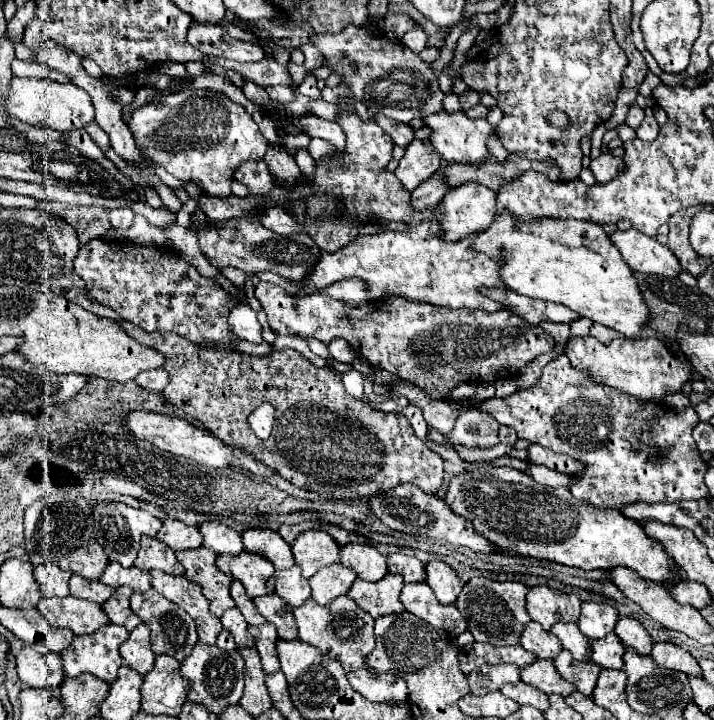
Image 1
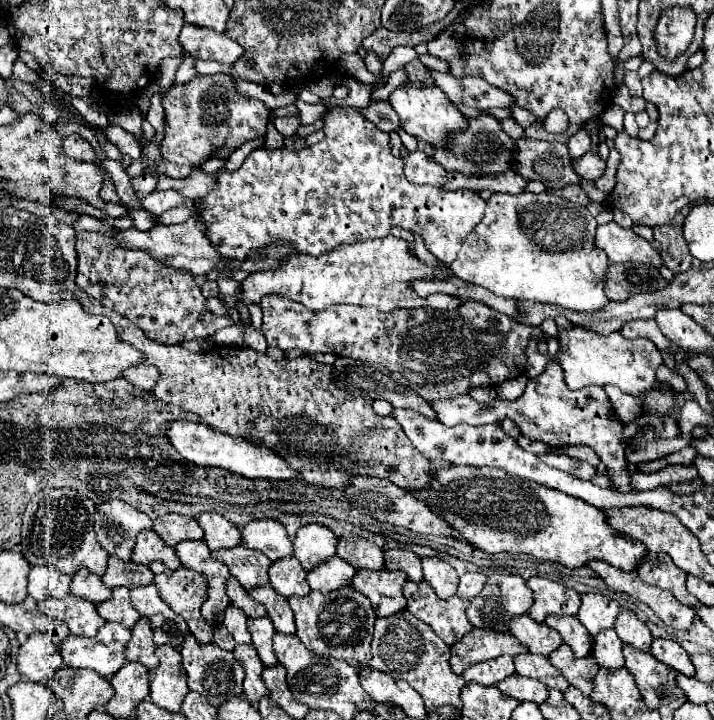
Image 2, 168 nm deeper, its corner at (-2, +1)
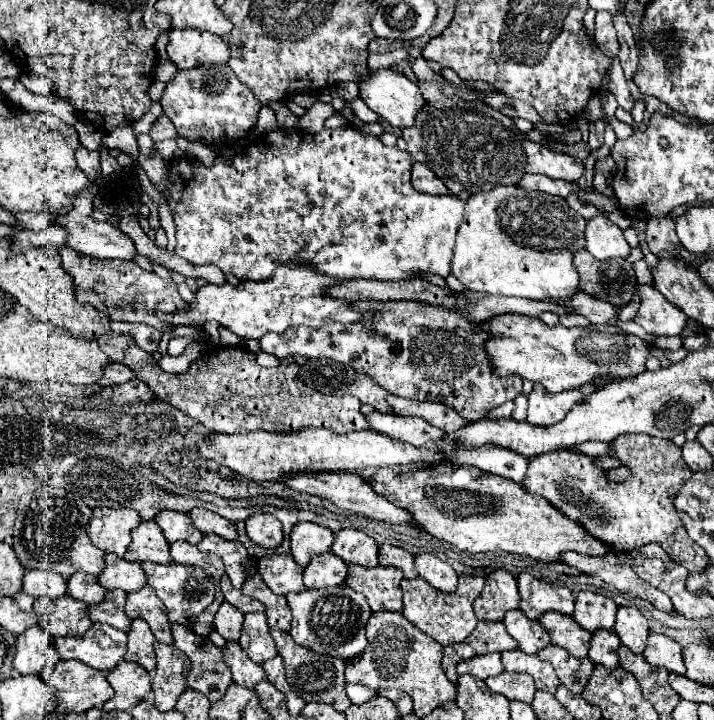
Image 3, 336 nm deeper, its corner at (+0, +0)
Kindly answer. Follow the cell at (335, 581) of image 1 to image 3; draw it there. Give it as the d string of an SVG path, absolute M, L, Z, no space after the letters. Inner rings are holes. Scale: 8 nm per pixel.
M332 552L318 554L304 568L304 586L306 588L338 586L346 580L346 572L348 572L348 564L342 558L334 556Z

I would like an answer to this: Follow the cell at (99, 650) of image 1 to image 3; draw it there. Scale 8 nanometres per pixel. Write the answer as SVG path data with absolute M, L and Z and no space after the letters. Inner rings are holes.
M94 624L84 636L54 638L60 658L74 658L96 670L110 672L126 652L126 634L110 624Z

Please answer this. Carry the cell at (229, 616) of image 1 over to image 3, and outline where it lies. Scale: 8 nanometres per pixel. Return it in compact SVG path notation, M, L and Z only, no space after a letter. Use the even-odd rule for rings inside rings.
M222 602L216 616L214 616L214 628L220 632L220 636L224 636L226 640L230 642L238 642L240 638L240 632L242 632L242 620L244 620L244 614L230 606L230 602Z

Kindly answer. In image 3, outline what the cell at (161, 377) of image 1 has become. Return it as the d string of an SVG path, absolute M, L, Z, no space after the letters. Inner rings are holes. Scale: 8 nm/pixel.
M110 362L110 364L104 368L104 378L106 378L106 382L110 382L110 384L124 384L126 380L134 380L136 376L134 376L134 372L130 372L126 366Z

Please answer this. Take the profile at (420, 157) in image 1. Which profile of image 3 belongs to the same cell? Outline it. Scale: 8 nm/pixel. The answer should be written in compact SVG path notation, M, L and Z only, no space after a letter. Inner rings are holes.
M422 164L412 166L412 186L418 192L428 192L428 194L448 194L448 188L430 172L430 168Z

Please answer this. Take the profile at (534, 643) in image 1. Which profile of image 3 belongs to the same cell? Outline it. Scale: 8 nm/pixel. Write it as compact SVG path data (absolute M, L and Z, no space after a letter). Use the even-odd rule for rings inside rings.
M520 610L506 612L504 626L508 634L518 640L518 648L526 654L536 654L538 650L550 644L546 630L536 620L528 620Z

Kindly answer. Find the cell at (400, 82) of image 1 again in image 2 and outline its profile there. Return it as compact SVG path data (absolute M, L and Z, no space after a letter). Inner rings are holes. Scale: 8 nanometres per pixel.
M418 59L416 61L410 61L406 65L406 75L408 75L408 83L414 85L414 87L426 87L428 85L428 69L424 63L420 63Z

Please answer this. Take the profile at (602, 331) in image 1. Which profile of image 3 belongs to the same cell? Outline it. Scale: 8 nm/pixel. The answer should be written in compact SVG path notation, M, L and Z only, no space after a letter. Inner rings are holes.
M576 292L572 298L566 300L566 308L572 312L578 312L580 316L586 316L590 322L606 324L608 320L618 320L616 306L598 300L594 296L588 296L586 292Z

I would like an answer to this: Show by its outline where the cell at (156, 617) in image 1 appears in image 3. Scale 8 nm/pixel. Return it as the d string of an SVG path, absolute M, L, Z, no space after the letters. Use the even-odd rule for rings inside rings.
M144 586L142 590L128 594L124 612L130 620L144 618L148 622L148 626L152 628L152 634L156 636L158 642L164 642L164 644L174 642L172 630L170 630L170 620L166 616L166 608L150 586Z

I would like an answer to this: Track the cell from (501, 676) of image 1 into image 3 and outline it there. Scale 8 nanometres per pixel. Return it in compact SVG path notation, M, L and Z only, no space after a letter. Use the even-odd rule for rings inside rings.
M496 652L474 656L458 664L458 674L472 674L474 678L480 678L480 680L486 680L488 676L498 676L502 674L502 670L504 668L500 662L500 654Z

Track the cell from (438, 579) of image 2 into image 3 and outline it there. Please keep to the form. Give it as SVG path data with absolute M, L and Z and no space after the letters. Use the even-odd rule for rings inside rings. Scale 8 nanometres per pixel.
M432 554L416 556L416 570L420 578L428 580L434 588L442 592L450 592L458 584L458 574L454 572L454 568Z

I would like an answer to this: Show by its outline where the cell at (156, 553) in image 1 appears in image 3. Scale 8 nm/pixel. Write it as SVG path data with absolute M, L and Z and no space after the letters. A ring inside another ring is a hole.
M154 520L140 522L140 526L132 530L132 544L126 550L124 558L130 562L144 562L144 560L156 564L172 562L168 554L168 542Z

